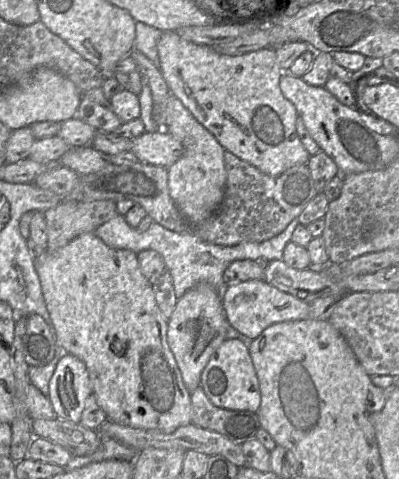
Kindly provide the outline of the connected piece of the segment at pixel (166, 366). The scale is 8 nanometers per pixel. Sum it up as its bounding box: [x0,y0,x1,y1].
[34,232,191,433]

